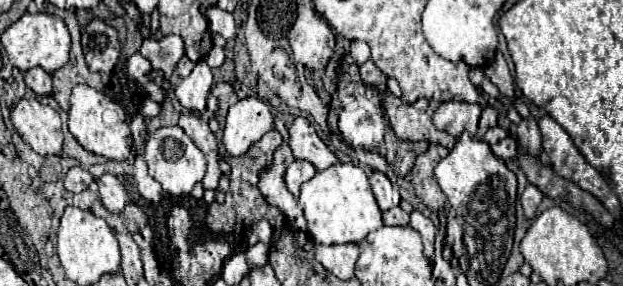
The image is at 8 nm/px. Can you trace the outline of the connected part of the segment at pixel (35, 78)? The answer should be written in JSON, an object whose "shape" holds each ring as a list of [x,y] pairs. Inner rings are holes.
{"shape":[[[40,67],[28,69],[26,71],[26,85],[36,93],[36,95],[50,95],[52,93],[52,75],[46,73]]]}

